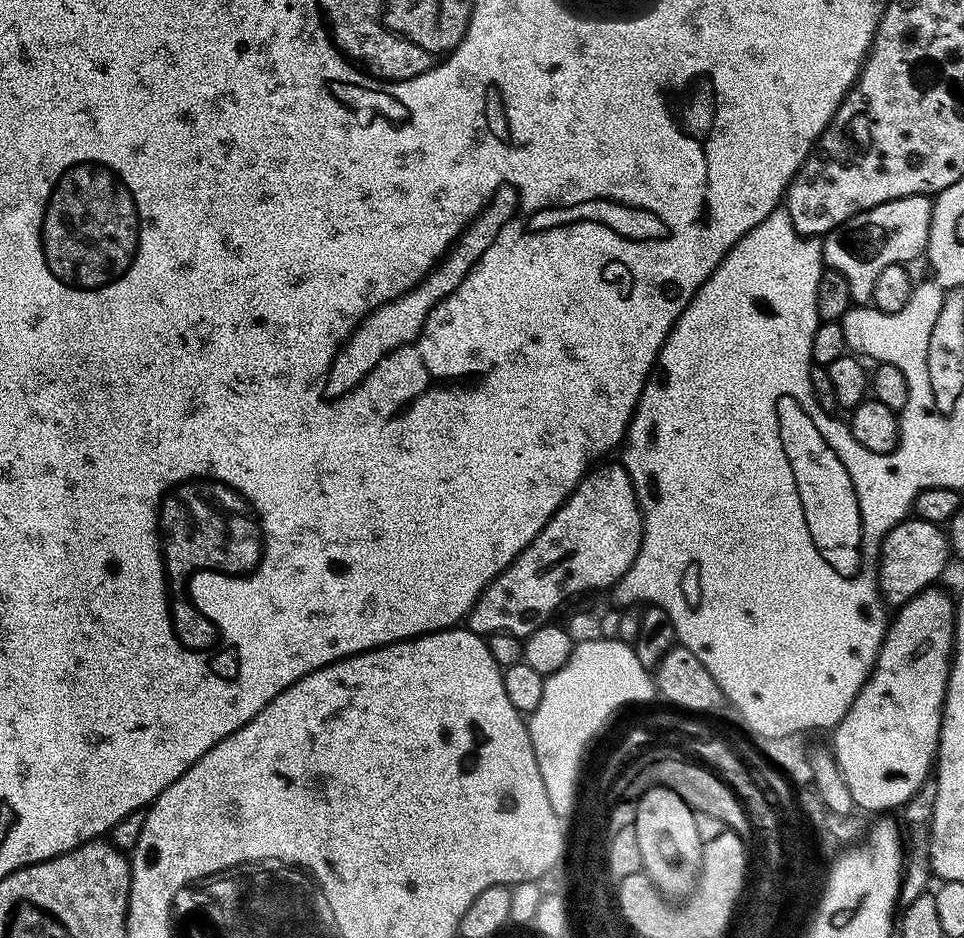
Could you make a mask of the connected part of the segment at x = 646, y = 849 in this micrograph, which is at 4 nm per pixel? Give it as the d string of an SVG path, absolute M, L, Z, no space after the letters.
M647 788L635 801L638 846L643 871L665 897L684 896L697 887L704 862L705 841L700 840L697 813L670 788Z

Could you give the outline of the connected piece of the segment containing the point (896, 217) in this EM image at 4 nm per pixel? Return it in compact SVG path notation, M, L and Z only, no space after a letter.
M907 196L894 202L882 202L882 206L874 206L850 218L823 237L824 263L846 278L853 305L871 305L874 282L886 266L908 266L911 260L925 255L931 221L932 200L927 196Z

